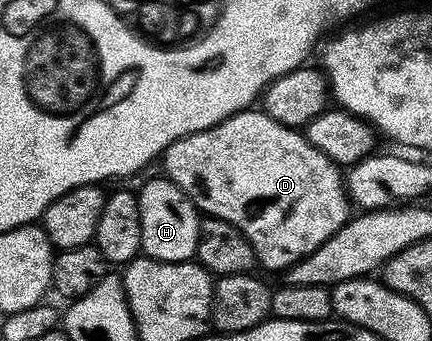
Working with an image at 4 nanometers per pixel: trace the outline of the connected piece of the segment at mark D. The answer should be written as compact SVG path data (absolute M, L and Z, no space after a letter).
M261 108L241 110L238 114L225 118L211 128L189 134L187 137L178 140L178 142L171 143L165 149L163 167L169 181L177 185L193 201L194 206L197 207L202 215L218 218L219 220L227 220L235 228L239 228L241 235L249 241L251 248L257 254L258 263L262 267L265 265L269 270L278 270L278 272L288 270L296 262L303 260L311 252L315 252L315 248L319 248L319 244L323 244L335 232L339 232L339 228L349 221L351 217L351 199L346 179L343 177L342 167L338 166L336 162L333 162L327 156L323 156L323 152L319 152L319 148L315 148L315 144L308 142L300 129L279 124L279 120L271 120L271 116L267 116L264 109Z

